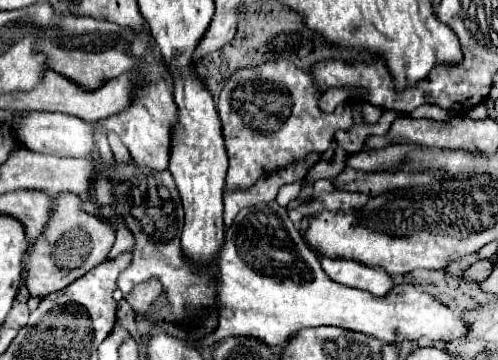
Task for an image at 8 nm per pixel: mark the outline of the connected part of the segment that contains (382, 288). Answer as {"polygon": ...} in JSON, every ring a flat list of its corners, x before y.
{"polygon":[[322,257,322,269,332,277,332,281,346,287,358,287,376,297,388,295,388,291,394,287,392,279,388,281,388,273,384,269,358,265,354,261,334,261]]}

